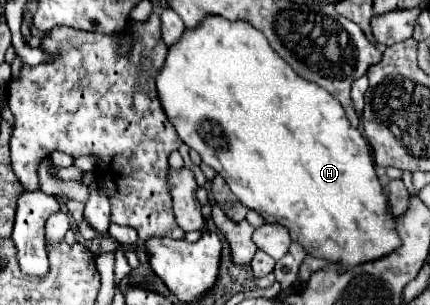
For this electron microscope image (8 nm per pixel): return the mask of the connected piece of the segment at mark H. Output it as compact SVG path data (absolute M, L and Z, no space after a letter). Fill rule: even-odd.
M207 17L197 29L193 31L185 31L181 41L175 43L165 59L165 67L161 69L161 73L157 75L157 91L159 91L159 99L161 105L169 117L169 121L175 125L179 137L191 147L195 149L203 163L207 163L209 167L213 167L229 185L229 189L233 191L233 195L237 195L239 201L243 201L249 209L257 211L265 223L277 223L283 225L291 239L297 241L303 249L307 249L307 255L317 257L317 259L327 259L331 263L339 265L339 271L347 271L353 269L355 265L361 265L365 261L373 261L373 259L381 259L383 255L393 253L395 249L401 247L401 239L397 235L395 229L395 217L389 211L389 199L385 197L385 189L379 183L377 171L375 171L375 163L373 157L369 153L369 143L365 141L365 137L353 129L345 117L345 111L341 109L341 103L335 101L325 89L321 89L319 85L313 85L301 77L297 77L297 73L293 73L293 69L289 69L289 65L269 47L269 43L265 41L265 35L261 35L255 27L251 27L247 21L227 21L223 17ZM207 123L217 123L223 129L223 137L227 141L227 147L223 149L213 149L205 143L203 139L203 125Z

